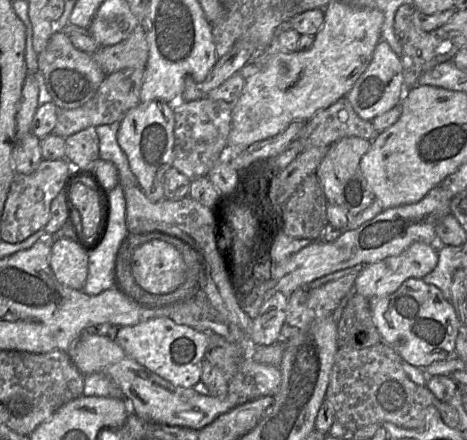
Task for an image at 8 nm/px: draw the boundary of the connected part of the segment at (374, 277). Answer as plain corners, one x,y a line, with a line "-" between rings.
421,241
414,242
398,255
389,256
380,261
365,265
357,274
354,291
367,299
389,295
409,278
422,279
436,267
437,262
438,249
435,245

